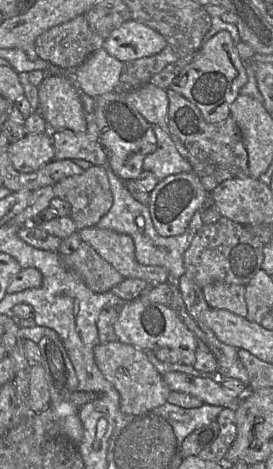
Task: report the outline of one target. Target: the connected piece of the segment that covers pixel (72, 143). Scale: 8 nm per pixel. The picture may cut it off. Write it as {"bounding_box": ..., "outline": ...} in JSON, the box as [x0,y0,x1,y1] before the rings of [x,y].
{"bounding_box":[52,115,108,166],"outline":[[[87,115],[87,130],[83,133],[71,130],[52,131],[54,160],[81,159],[94,166],[108,165],[108,157],[99,139],[99,130],[94,120]]]}

